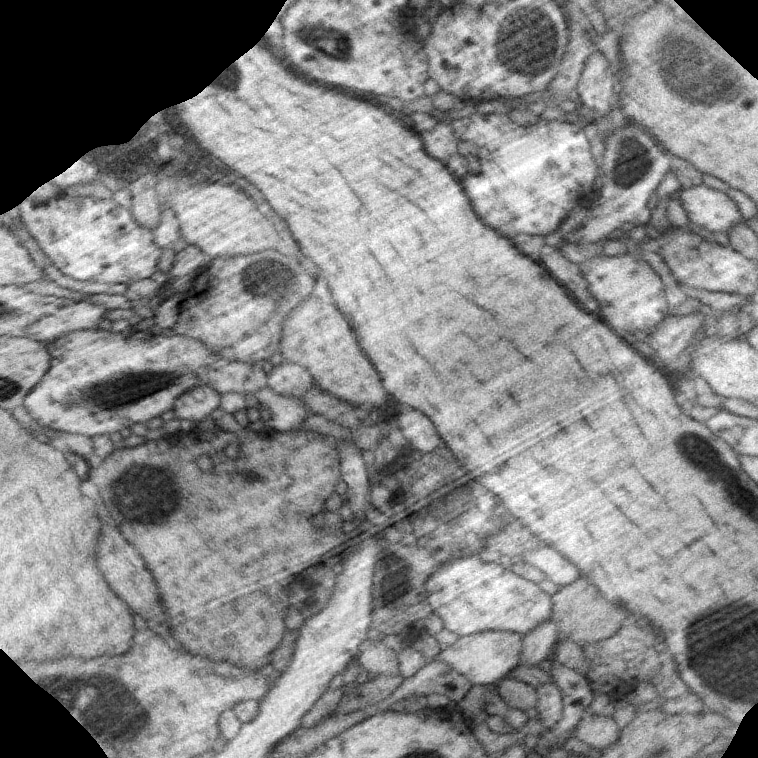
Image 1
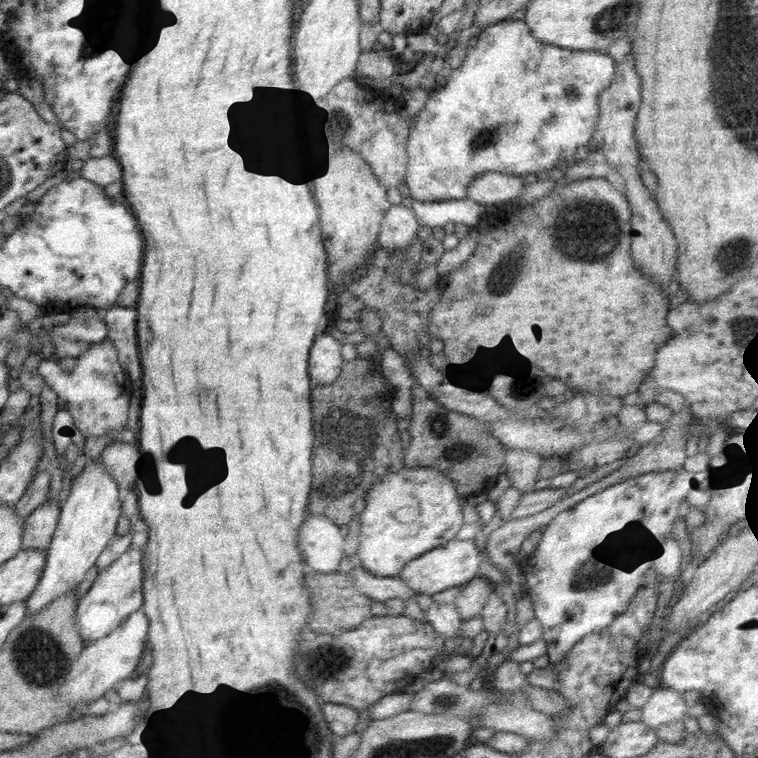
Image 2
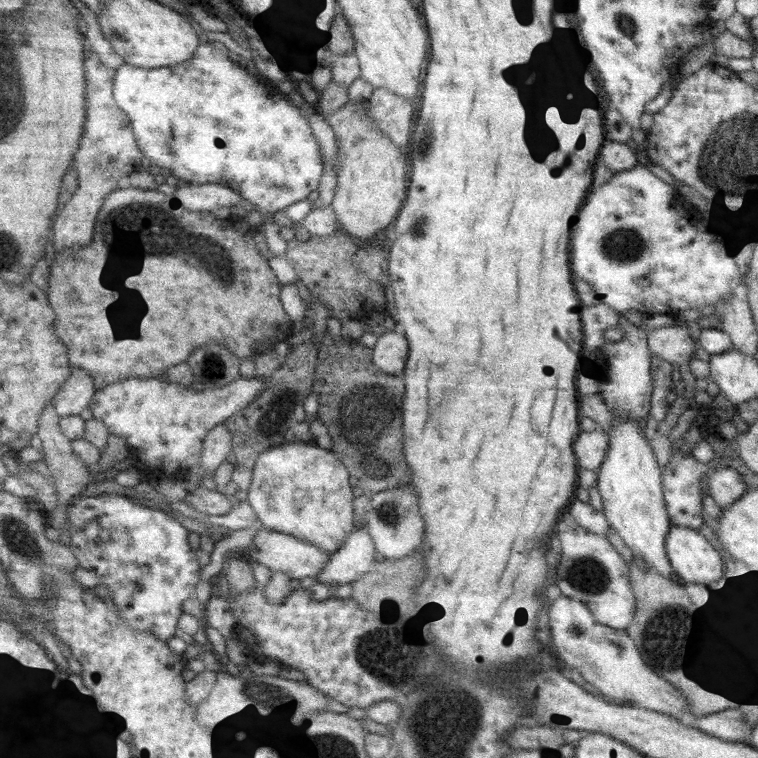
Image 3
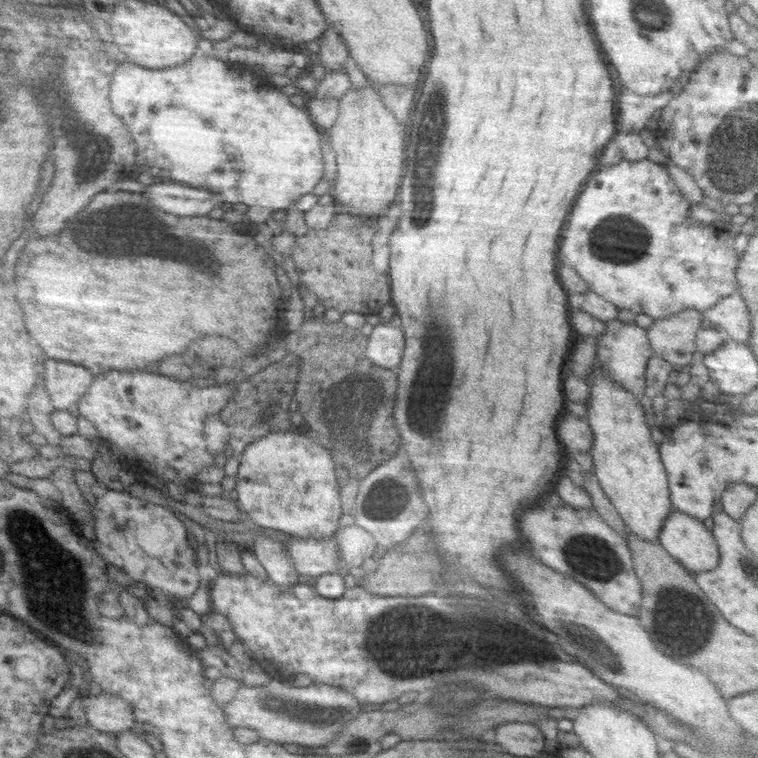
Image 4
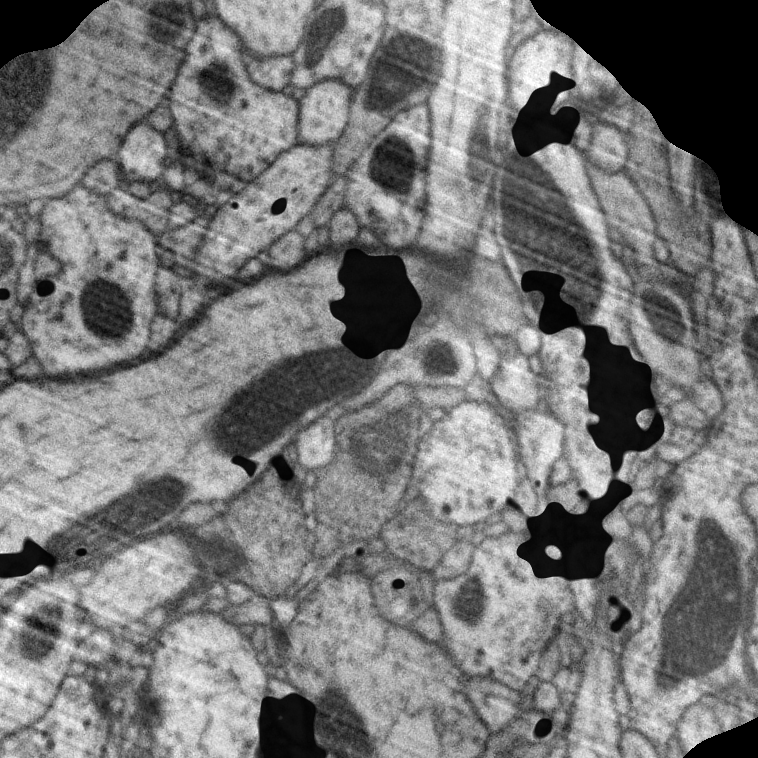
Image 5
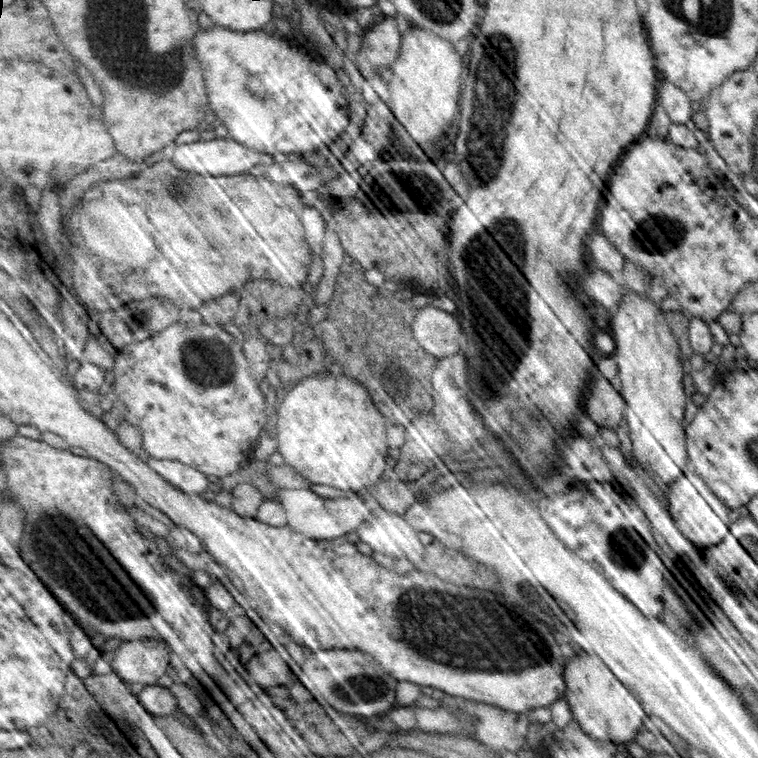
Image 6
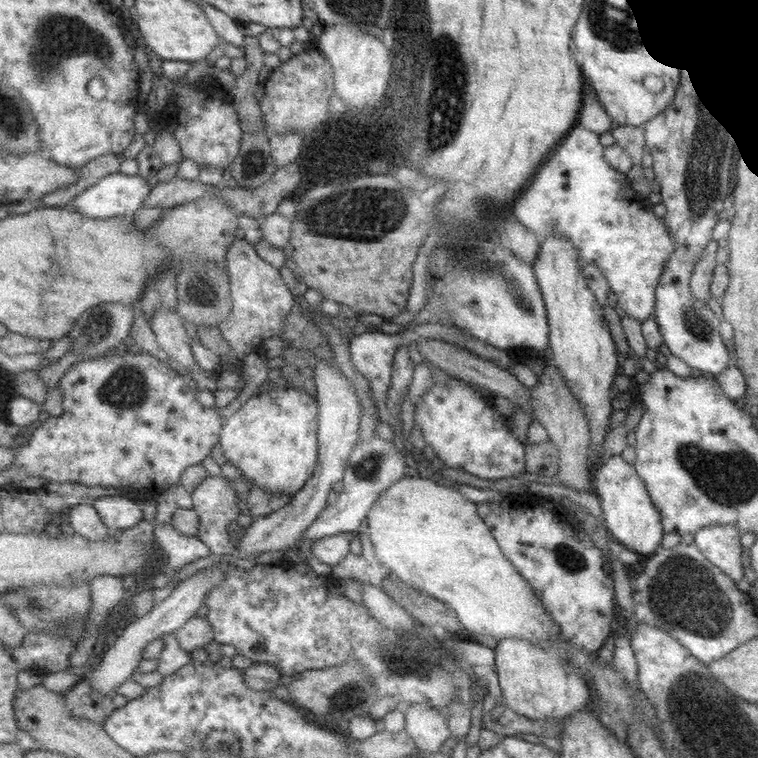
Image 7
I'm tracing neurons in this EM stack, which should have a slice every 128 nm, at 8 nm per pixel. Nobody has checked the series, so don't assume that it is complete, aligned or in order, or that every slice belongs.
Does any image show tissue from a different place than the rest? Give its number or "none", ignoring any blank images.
none

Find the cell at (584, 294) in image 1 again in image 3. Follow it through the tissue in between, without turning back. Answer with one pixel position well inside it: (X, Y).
(595, 319)

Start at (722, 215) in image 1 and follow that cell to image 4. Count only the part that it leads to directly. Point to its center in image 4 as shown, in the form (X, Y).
(733, 368)

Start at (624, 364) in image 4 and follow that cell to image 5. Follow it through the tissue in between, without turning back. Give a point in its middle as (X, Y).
(181, 242)

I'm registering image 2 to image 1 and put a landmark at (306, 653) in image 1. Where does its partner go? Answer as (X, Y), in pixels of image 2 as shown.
(574, 423)

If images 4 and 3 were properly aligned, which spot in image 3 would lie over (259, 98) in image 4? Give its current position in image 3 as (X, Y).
(266, 97)

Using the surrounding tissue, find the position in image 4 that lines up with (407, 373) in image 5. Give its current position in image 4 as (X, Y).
(392, 460)

